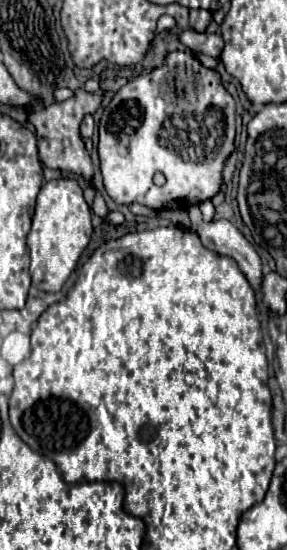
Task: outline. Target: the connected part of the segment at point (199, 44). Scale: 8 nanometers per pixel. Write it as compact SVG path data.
M184 30L182 36L180 36L180 42L194 50L194 52L202 52L202 54L208 54L212 58L218 58L222 48L224 48L224 42L222 42L222 36L216 32L216 34L198 34L194 30Z

